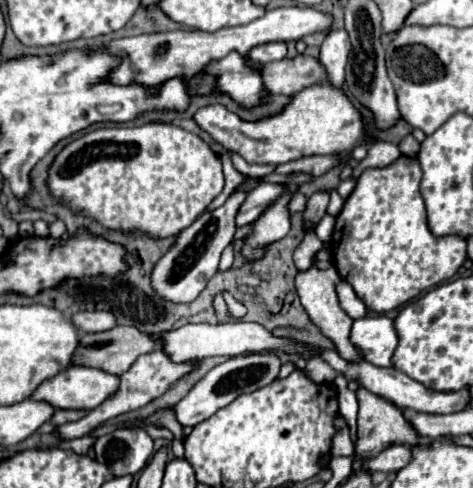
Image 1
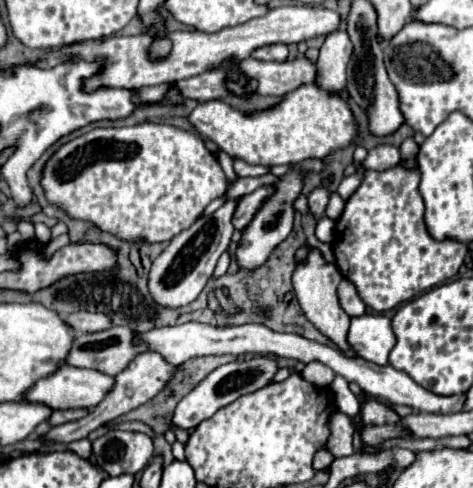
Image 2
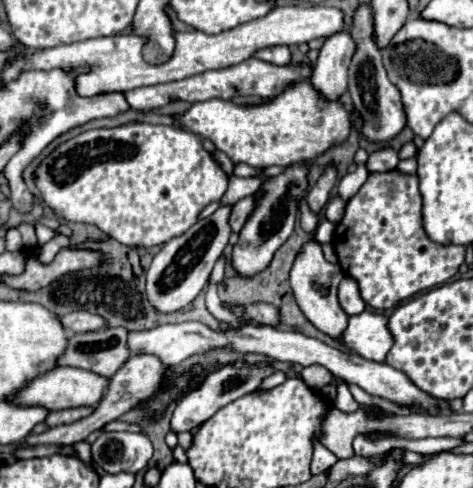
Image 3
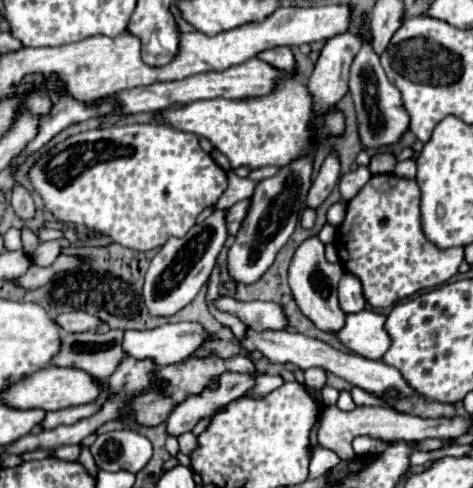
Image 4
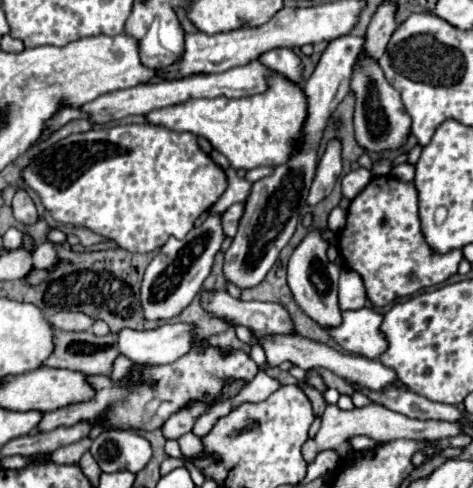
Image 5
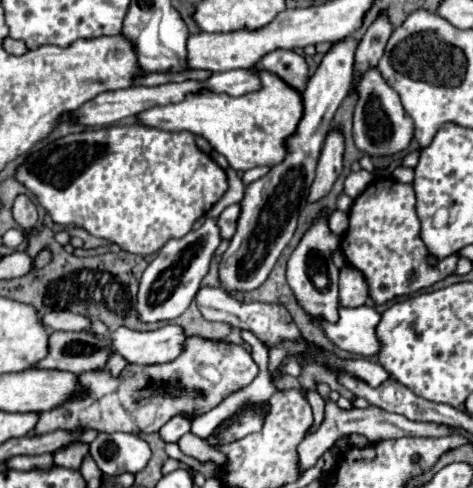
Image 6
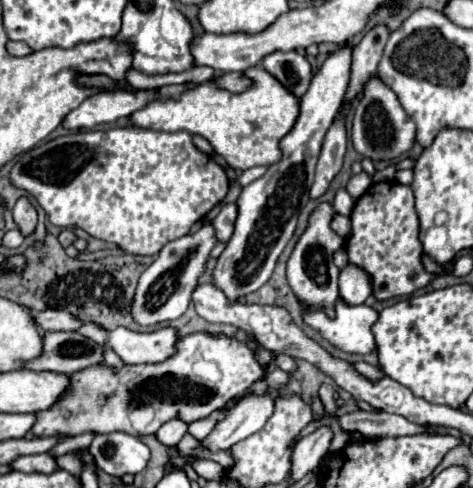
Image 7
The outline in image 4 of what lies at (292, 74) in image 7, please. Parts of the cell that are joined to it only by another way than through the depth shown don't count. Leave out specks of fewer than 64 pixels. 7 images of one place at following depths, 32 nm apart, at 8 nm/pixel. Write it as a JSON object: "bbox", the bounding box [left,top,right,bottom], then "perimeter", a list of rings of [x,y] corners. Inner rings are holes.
{"bbox":[256,48,296,74],"perimeter":[[[270,48],[268,52],[260,52],[260,56],[256,56],[256,58],[268,62],[274,68],[286,70],[290,74],[296,72],[296,62],[294,62],[294,56],[292,56],[290,48]]]}

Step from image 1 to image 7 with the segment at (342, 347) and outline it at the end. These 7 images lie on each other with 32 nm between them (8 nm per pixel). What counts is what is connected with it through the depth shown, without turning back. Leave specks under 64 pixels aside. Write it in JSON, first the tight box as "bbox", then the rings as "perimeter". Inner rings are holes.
{"bbox":[288,204,344,316],"perimeter":[[[320,204],[312,216],[306,232],[300,236],[290,260],[288,260],[288,284],[294,290],[296,298],[304,304],[304,308],[324,308],[328,316],[332,316],[332,304],[338,300],[338,268],[332,262],[332,254],[342,248],[344,240],[332,232],[330,220],[334,216],[334,208],[330,204]]]}

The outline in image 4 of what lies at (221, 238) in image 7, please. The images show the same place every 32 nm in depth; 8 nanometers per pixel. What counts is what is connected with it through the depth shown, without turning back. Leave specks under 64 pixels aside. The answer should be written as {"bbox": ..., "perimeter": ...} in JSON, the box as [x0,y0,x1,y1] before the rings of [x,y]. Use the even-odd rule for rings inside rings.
{"bbox":[226,200,250,236],"perimeter":[[[240,200],[240,202],[236,202],[236,204],[228,210],[226,224],[228,224],[228,232],[230,232],[232,236],[240,230],[240,226],[242,226],[246,214],[248,214],[248,208],[250,208],[250,200]]]}

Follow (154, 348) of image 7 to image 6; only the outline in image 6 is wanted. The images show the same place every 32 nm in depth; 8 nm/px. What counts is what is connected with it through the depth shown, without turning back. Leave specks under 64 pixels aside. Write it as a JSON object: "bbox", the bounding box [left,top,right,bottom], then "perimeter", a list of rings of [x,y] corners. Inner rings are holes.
{"bbox":[110,324,188,364],"perimeter":[[[166,324],[150,332],[118,328],[116,332],[110,332],[110,338],[112,348],[130,364],[164,364],[184,352],[188,336],[182,326]]]}

